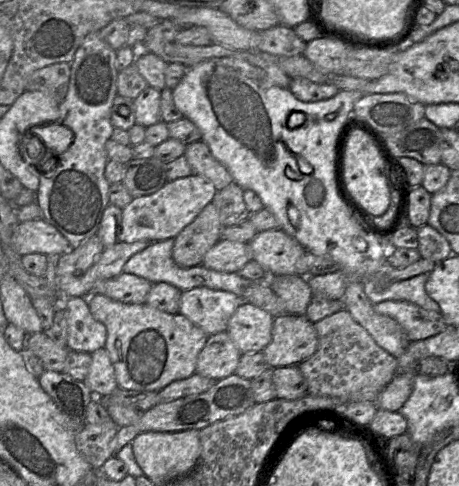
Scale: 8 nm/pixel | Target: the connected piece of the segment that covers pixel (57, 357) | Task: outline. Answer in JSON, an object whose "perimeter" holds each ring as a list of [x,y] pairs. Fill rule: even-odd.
{"perimeter":[[[40,332],[26,337],[25,348],[40,359],[45,370],[63,372],[69,352],[66,344],[58,344],[46,332]]]}

